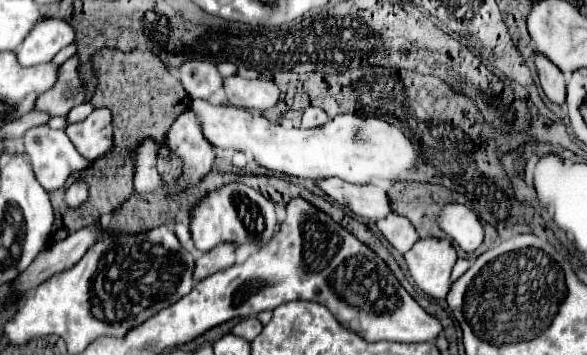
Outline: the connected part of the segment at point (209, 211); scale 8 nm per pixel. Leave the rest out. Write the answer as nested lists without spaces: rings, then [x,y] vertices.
[[[228,184],[228,186],[220,188],[218,192],[208,194],[192,210],[190,232],[194,238],[194,246],[200,252],[208,252],[224,242],[230,242],[236,246],[242,246],[248,242],[266,244],[272,240],[272,236],[276,232],[274,204],[270,200],[266,200],[260,192],[256,192],[244,184]]]

